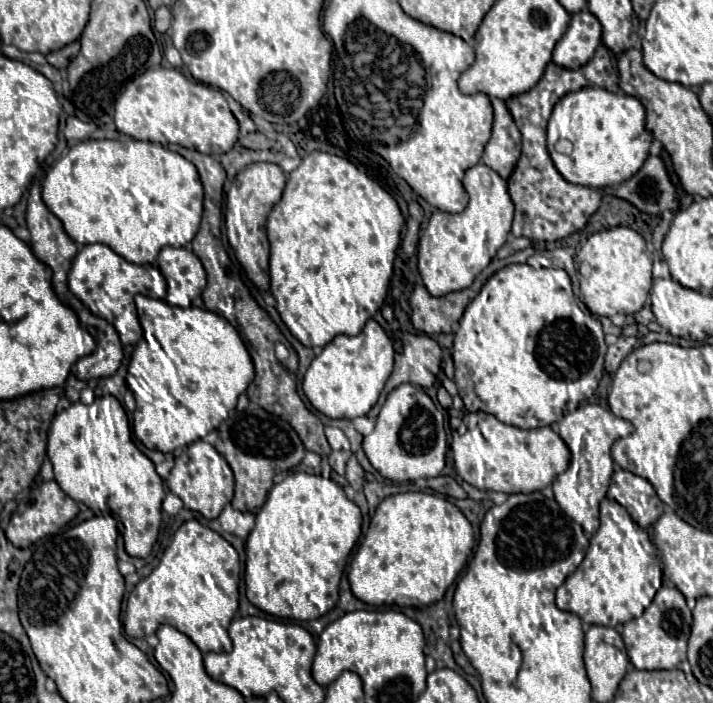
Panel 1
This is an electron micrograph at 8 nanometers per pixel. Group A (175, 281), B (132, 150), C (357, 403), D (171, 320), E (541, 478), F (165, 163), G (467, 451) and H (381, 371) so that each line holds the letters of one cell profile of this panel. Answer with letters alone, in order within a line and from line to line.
A
B F
C H
D
E G

